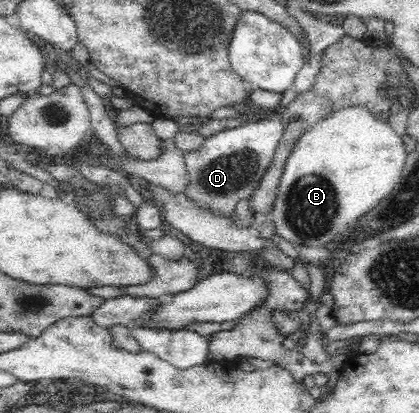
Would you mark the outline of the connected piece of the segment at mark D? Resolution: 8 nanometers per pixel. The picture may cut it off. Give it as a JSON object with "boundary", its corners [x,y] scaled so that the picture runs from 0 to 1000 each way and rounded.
{"boundary":[[[675,281],[589,293],[589,303],[580,298],[499,329],[468,366],[442,368],[439,387],[451,426],[451,458],[442,470],[480,499],[549,521],[570,487],[594,482],[623,438],[659,370],[666,339],[675,332],[680,303]]]}

